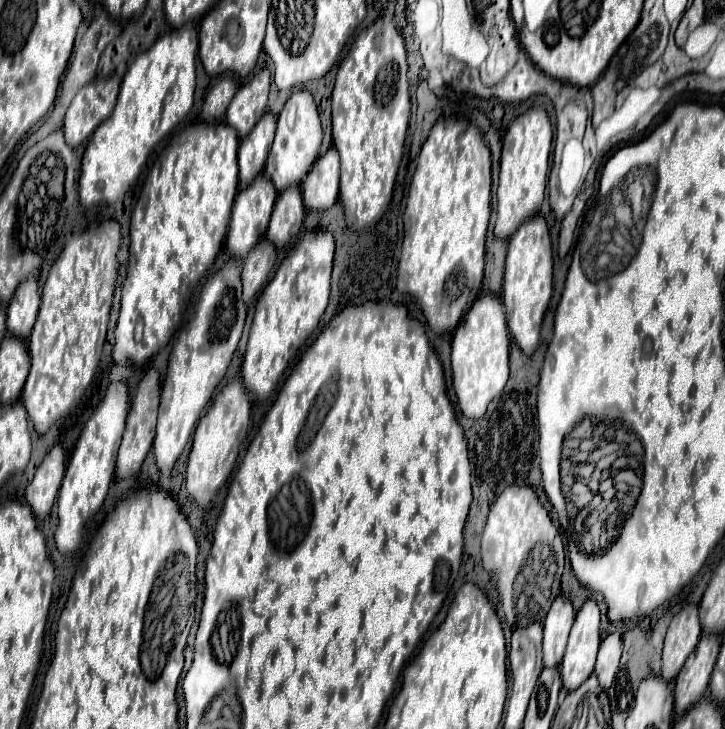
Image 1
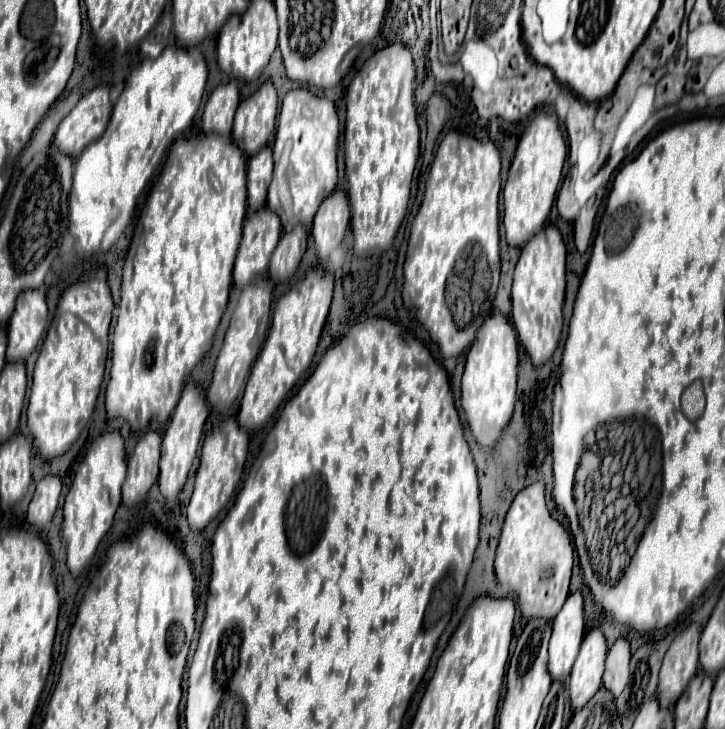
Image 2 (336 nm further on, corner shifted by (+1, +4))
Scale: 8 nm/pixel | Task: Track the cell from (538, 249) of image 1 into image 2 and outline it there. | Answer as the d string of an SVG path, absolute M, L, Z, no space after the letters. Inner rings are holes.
M547 225L521 247L519 261L513 271L513 293L511 293L511 319L517 331L521 345L535 365L545 363L557 349L563 325L563 307L565 299L565 245L561 233L555 225Z

